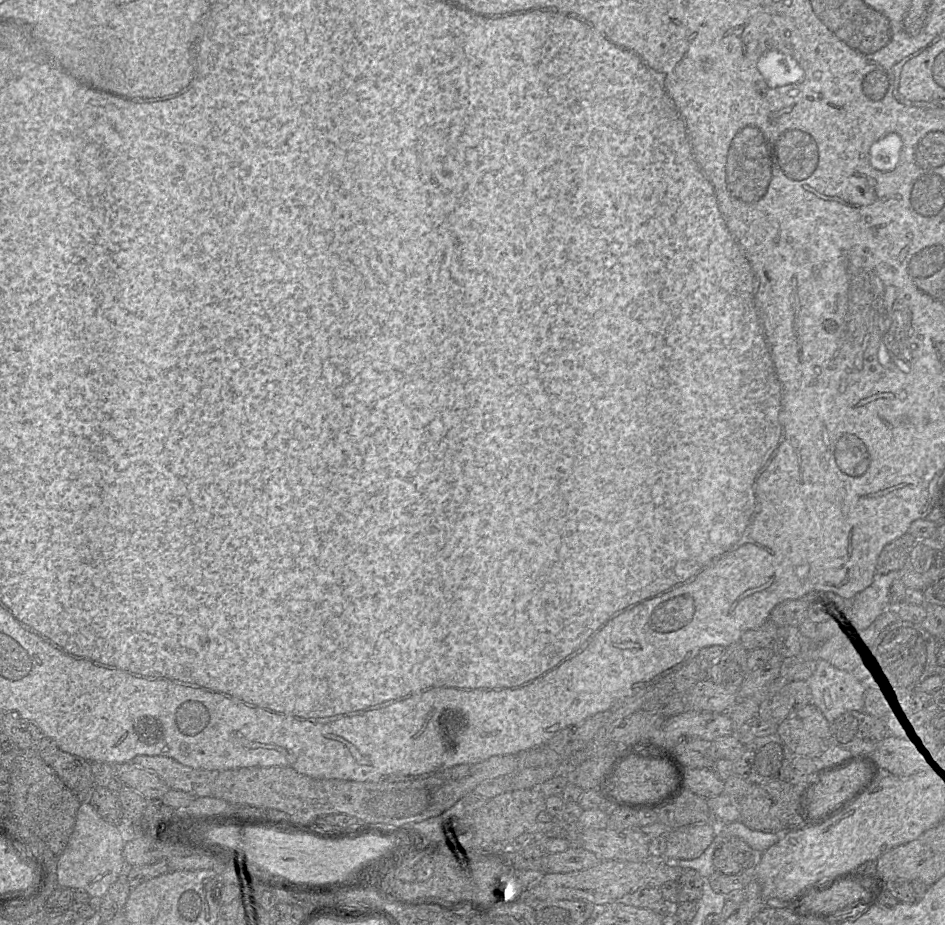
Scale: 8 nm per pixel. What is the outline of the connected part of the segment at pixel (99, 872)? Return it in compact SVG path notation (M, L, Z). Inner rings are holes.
M82 801L68 844L57 858L56 880L59 888L85 890L91 897L103 898L126 870L123 857L128 827L105 821L88 801Z

